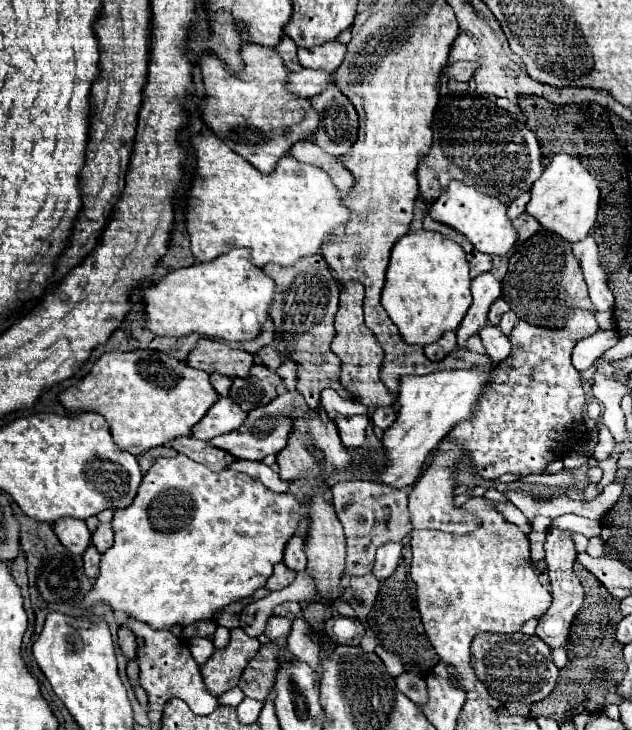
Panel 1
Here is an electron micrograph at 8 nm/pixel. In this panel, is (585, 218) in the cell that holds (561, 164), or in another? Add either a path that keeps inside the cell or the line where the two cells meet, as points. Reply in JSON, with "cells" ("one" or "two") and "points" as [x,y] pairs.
{"cells":"one","points":[[570,191]]}

